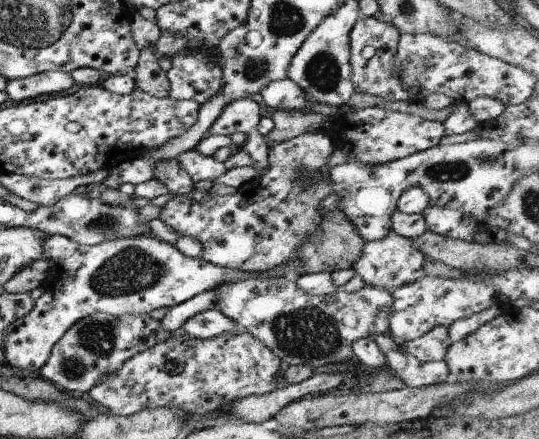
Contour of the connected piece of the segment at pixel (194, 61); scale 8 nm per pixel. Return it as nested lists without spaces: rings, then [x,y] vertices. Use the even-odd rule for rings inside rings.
[[[192,51],[174,55],[166,75],[170,83],[170,99],[192,99],[202,104],[222,89],[221,66],[206,61],[201,54],[193,54]]]

